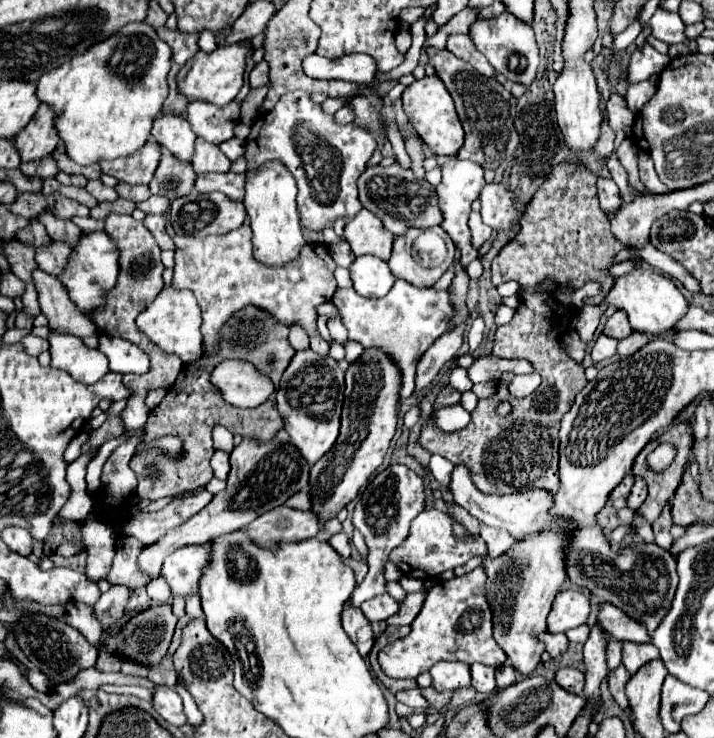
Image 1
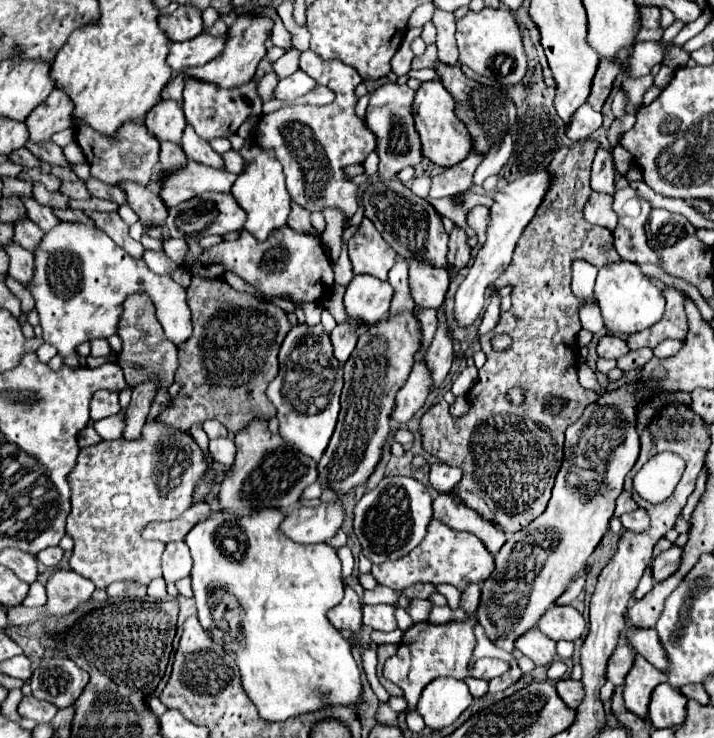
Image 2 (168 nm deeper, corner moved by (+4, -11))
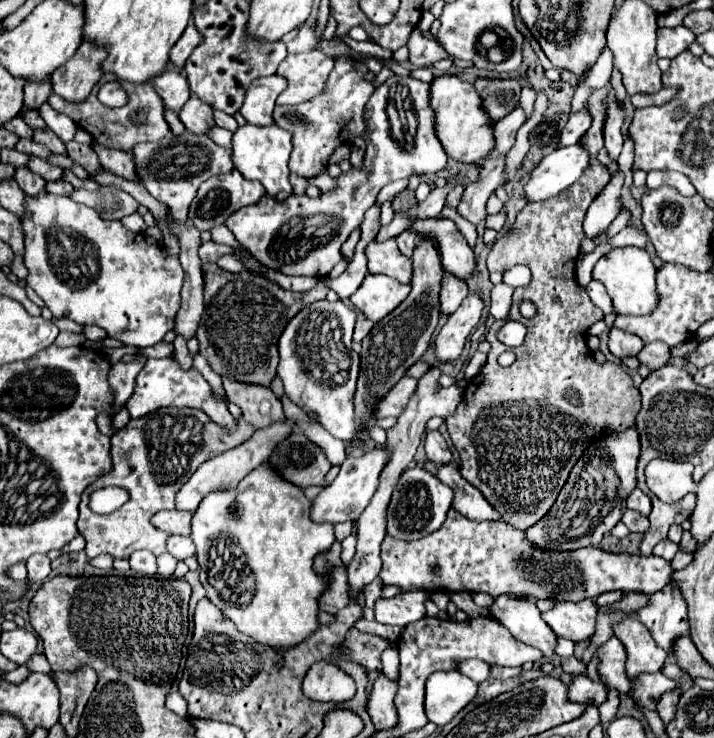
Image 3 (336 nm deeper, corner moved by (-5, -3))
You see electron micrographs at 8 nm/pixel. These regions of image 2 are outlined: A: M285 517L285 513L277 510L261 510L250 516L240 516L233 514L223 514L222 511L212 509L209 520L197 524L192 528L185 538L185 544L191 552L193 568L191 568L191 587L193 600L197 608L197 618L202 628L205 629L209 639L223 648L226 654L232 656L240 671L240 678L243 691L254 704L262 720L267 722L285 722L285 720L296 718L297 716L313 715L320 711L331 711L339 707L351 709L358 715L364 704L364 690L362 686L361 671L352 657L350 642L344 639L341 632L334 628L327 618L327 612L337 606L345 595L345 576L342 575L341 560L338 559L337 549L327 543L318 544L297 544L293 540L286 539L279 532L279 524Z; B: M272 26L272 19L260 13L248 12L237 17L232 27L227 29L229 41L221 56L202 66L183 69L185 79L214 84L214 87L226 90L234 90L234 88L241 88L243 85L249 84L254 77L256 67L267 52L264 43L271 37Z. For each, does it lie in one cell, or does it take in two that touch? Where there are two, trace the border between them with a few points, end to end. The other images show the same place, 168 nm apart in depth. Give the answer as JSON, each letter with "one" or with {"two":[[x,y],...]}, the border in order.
{"A":"one","B":"one"}

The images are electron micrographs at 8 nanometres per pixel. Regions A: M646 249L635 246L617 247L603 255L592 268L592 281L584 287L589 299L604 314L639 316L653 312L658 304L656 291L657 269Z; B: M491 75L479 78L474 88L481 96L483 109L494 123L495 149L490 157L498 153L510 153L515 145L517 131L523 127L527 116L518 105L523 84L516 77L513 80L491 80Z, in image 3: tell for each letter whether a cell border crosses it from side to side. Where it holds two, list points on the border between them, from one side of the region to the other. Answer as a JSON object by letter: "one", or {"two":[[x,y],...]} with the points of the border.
{"A":{"two":[[592,280],[596,279],[606,290],[615,312]]},"B":{"two":[[517,104],[506,114],[494,123]]}}

